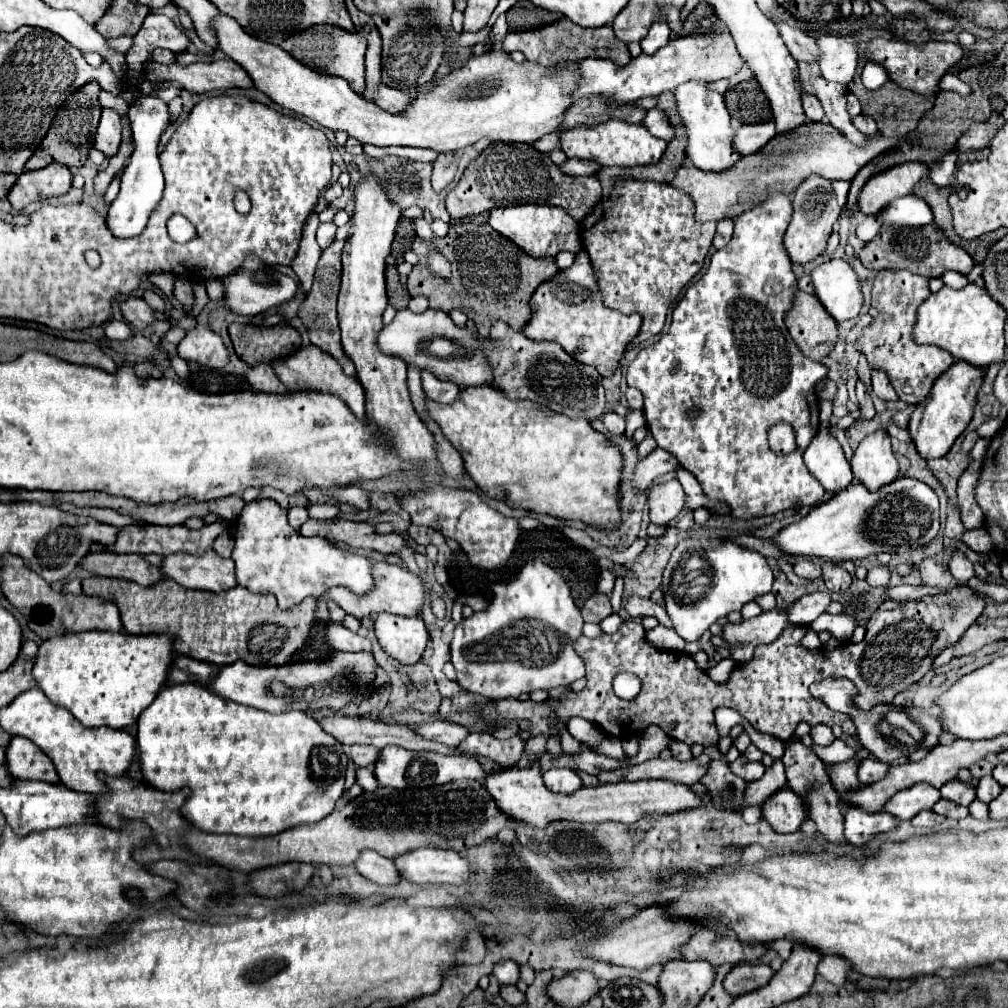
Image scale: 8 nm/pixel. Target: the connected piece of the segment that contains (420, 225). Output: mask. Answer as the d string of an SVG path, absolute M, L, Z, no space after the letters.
M418 218L418 220L414 220L414 230L416 230L418 238L420 238L420 240L424 240L424 242L434 242L434 240L438 238L438 236L432 232L430 224L428 224L424 218Z

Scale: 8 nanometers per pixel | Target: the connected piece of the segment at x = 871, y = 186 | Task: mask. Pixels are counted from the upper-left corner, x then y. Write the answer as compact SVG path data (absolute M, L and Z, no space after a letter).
M900 164L898 168L890 168L890 172L870 178L866 188L862 188L858 208L866 216L880 214L894 198L912 194L918 182L928 180L928 172L928 164Z

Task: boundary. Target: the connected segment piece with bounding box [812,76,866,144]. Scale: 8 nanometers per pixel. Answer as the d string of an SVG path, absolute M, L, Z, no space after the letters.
M816 76L812 78L812 92L822 102L826 118L832 126L844 132L844 136L854 144L864 144L866 136L852 126L852 120L846 112L846 96L848 96L846 86L838 82L826 82L824 76Z

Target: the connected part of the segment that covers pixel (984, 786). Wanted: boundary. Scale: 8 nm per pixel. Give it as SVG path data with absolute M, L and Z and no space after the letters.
M992 776L980 778L980 782L978 782L978 786L976 786L976 796L978 796L978 800L982 800L984 804L990 804L994 798L998 798L1000 792L1002 792L1002 786L1000 786Z

